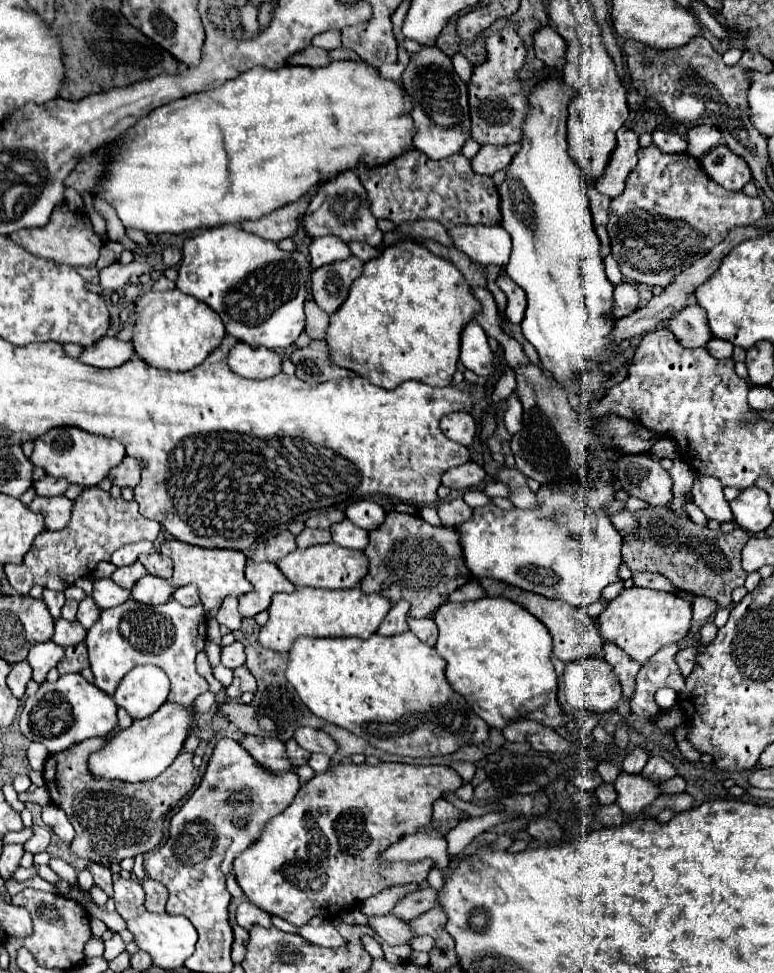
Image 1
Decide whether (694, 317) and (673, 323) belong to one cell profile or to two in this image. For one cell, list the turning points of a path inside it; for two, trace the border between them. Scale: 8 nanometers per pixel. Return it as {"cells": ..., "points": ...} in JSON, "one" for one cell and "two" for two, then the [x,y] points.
{"cells":"one","points":[[680,318]]}

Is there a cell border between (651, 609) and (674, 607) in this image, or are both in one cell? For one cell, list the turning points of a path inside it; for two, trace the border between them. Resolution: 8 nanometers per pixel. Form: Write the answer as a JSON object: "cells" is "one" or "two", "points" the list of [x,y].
{"cells":"one","points":[[671,621]]}

